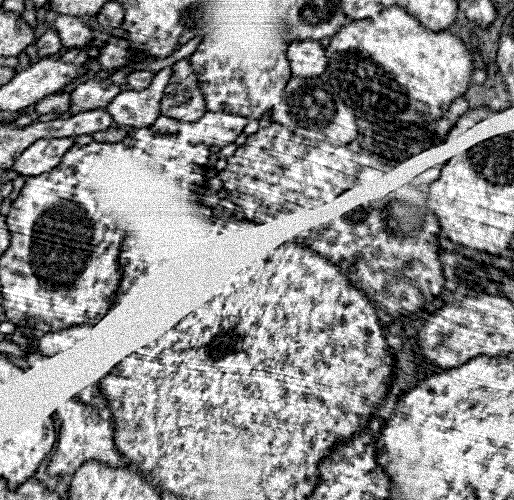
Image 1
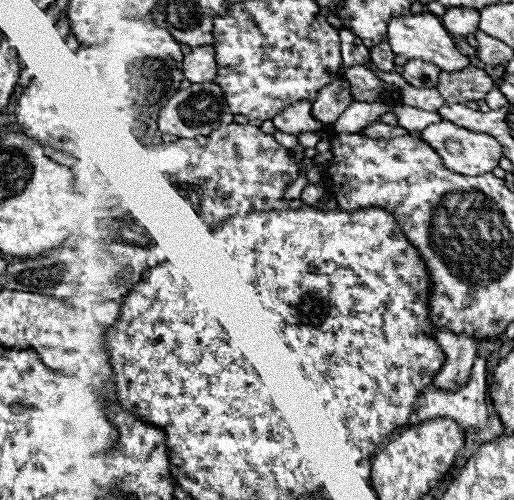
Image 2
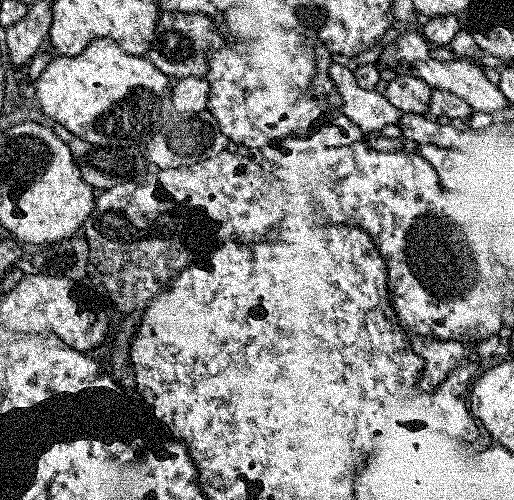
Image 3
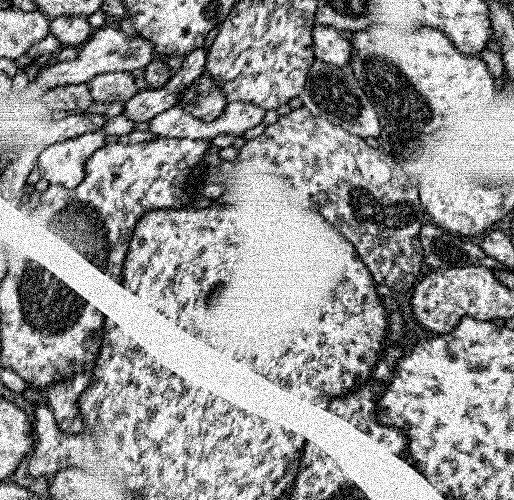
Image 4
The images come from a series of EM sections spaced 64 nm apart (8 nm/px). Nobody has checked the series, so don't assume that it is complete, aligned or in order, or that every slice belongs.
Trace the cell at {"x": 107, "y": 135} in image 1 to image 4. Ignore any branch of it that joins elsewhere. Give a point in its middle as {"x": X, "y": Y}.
{"x": 137, "y": 137}

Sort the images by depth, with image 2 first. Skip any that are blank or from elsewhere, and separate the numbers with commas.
2, 4, 3, 1

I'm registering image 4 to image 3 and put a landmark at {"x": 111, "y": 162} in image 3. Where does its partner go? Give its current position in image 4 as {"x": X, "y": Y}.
{"x": 409, "y": 147}

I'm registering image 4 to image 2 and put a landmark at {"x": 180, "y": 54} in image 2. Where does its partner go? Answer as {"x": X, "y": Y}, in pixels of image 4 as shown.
{"x": 353, "y": 42}

